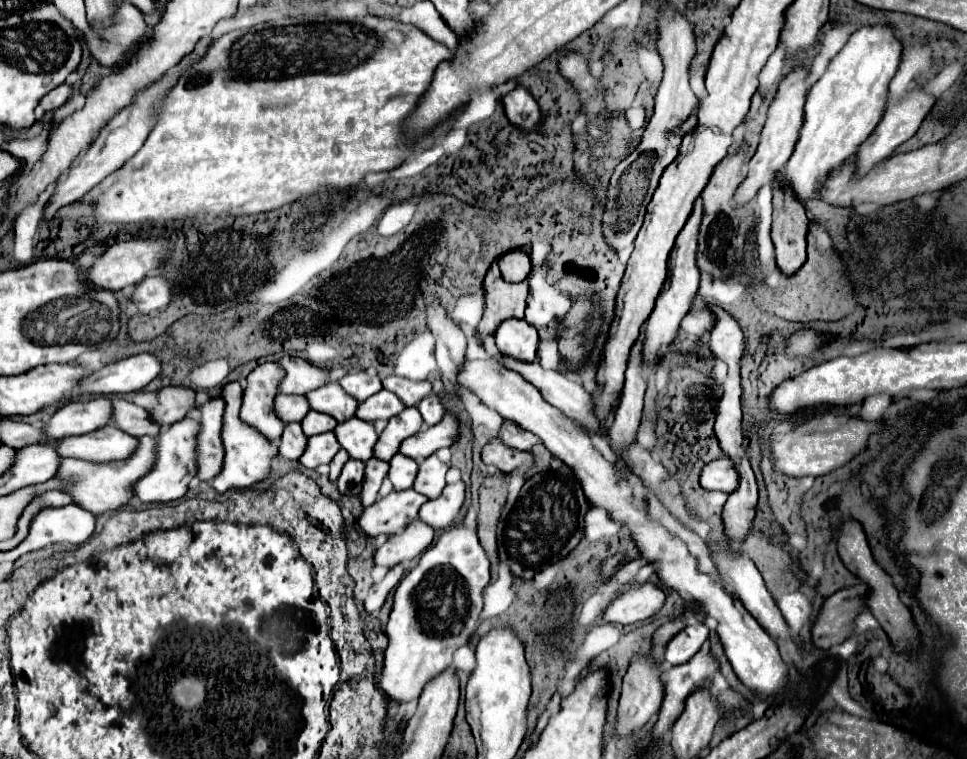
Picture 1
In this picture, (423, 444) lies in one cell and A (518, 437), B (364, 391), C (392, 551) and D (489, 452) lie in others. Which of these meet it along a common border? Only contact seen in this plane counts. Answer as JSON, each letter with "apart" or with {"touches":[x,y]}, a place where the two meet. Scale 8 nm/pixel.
{"A":"apart","B":"apart","C":"apart","D":"apart"}

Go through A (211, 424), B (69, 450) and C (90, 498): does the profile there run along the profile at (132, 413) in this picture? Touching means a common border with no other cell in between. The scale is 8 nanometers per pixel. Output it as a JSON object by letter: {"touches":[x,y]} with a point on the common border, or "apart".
{"A":"apart","B":{"touches":[122,430]},"C":{"touches":[146,435]}}

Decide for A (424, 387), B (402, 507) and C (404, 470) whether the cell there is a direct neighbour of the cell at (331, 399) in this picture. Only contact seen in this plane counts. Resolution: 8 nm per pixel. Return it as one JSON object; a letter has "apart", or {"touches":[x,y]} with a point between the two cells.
{"A":"apart","B":"apart","C":"apart"}

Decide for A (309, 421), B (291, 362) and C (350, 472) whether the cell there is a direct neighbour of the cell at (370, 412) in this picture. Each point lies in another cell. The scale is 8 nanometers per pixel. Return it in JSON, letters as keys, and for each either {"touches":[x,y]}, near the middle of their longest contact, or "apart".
{"A":"apart","B":"apart","C":"apart"}

